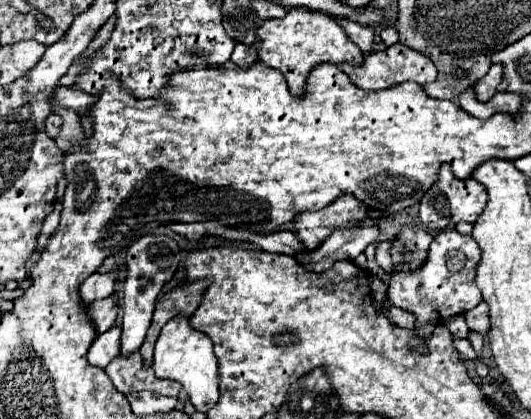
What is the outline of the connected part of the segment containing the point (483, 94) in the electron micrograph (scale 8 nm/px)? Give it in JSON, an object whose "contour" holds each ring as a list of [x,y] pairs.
{"contour":[[[492,64],[492,68],[488,70],[488,74],[484,78],[480,78],[478,82],[472,84],[476,98],[480,102],[490,100],[496,94],[496,86],[498,86],[500,80],[502,80],[502,66],[500,64]]]}

